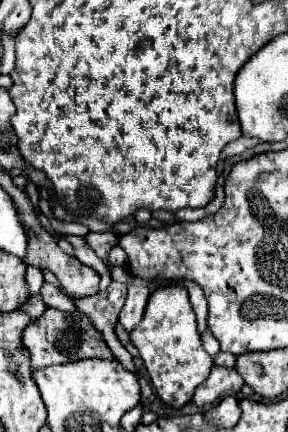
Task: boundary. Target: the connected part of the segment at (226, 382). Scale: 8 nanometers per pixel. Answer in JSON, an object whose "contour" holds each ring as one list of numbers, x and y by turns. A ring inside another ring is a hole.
{"contour":[[213,367,211,375,207,377,207,381,195,389,193,403,199,405,199,407,211,405,213,401,217,401,223,395,239,393,243,385,245,385,245,381,243,381,243,377,235,369]]}

